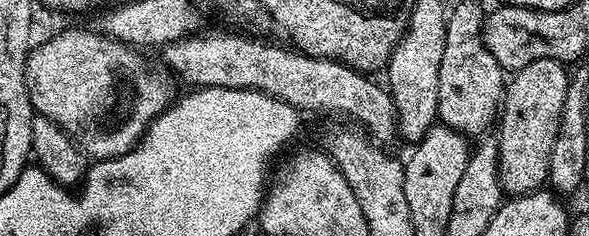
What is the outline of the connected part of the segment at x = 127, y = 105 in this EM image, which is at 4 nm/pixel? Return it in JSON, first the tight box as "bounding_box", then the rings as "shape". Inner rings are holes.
{"bounding_box":[27,28,173,160],"shape":[[[67,28],[64,32],[59,32],[56,36],[48,38],[44,44],[36,43],[34,47],[27,53],[27,93],[31,96],[32,109],[38,115],[48,116],[53,122],[57,122],[57,126],[61,126],[61,130],[65,130],[67,135],[83,149],[88,157],[95,160],[111,160],[114,156],[123,156],[126,152],[138,145],[143,139],[143,135],[147,133],[147,127],[164,112],[165,109],[171,107],[173,97],[171,97],[171,80],[173,76],[170,71],[162,70],[163,72],[154,72],[151,69],[151,64],[142,56],[138,47],[130,44],[123,44],[120,40],[114,40],[111,36],[103,35],[102,31],[94,30],[90,32],[87,28]]]}

